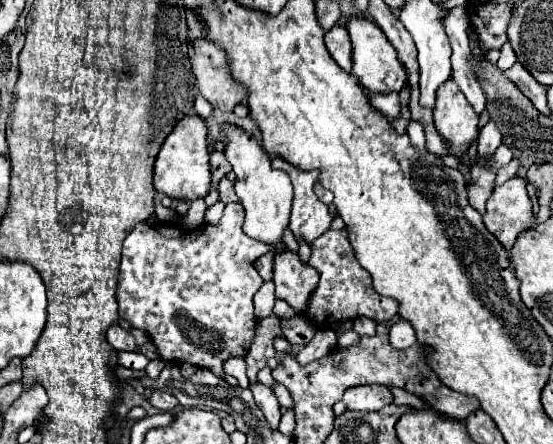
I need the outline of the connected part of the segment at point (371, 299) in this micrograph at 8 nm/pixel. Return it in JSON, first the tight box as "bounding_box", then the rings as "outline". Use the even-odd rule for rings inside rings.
{"bounding_box":[303,228,399,328],"outline":[[[347,228],[341,230],[327,230],[319,238],[311,242],[311,256],[308,262],[311,266],[319,267],[321,280],[317,288],[309,296],[309,306],[305,308],[303,316],[317,328],[333,328],[345,320],[355,320],[361,316],[373,318],[377,322],[387,322],[399,314],[399,302],[395,298],[387,298],[375,292],[371,274],[359,266],[355,252],[349,242]]]}

